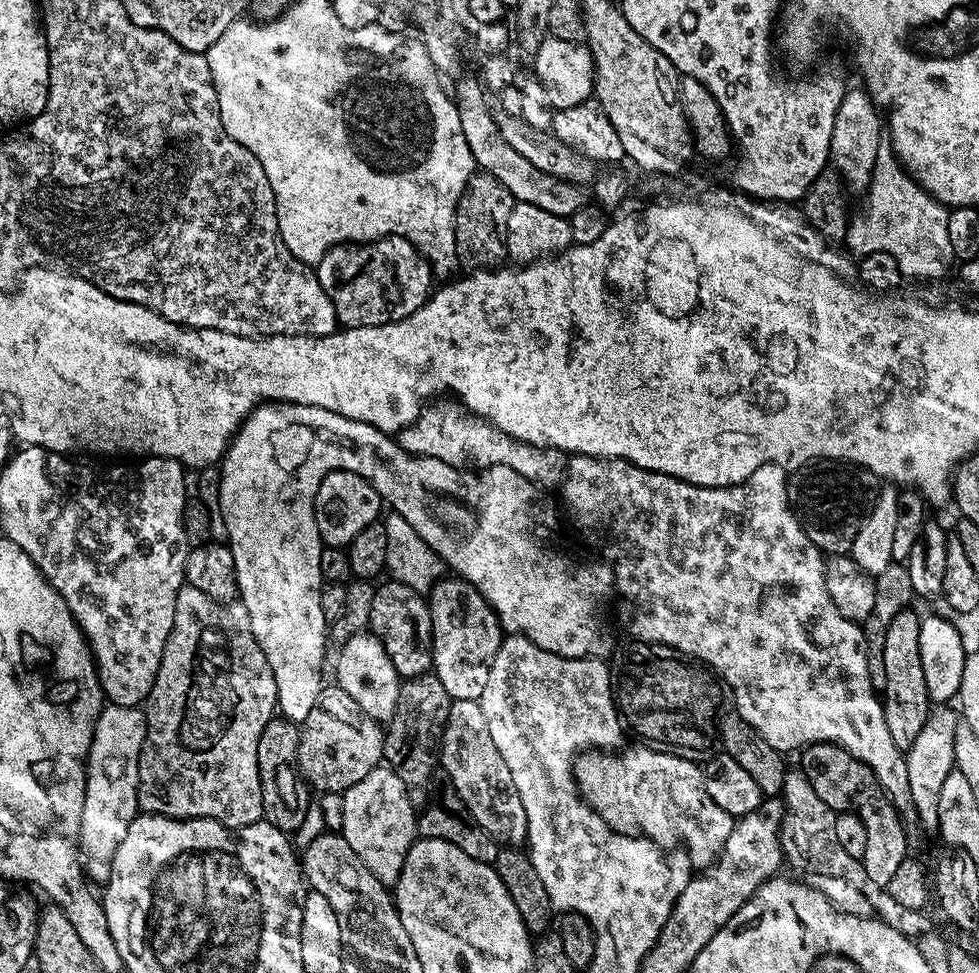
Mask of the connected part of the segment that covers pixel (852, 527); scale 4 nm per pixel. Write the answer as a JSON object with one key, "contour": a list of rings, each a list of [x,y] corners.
{"contour":[[[821,460],[795,469],[788,476],[788,503],[806,538],[828,556],[851,553],[854,538],[876,500],[878,477],[869,468],[839,460]]]}

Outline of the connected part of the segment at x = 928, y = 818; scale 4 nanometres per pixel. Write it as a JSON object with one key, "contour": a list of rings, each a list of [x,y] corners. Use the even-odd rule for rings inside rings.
{"contour":[[[936,706],[926,718],[926,726],[914,738],[914,746],[906,749],[906,774],[910,774],[910,794],[918,810],[920,826],[925,830],[939,829],[938,794],[942,791],[942,782],[954,771],[954,734],[958,723],[958,712],[952,706]]]}

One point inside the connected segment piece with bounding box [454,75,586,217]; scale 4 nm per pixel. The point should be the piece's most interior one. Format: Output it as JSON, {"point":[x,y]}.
{"point":[527,185]}

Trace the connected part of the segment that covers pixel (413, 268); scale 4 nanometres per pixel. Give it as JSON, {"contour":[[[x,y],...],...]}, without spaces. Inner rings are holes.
{"contour":[[[382,236],[363,244],[335,244],[320,263],[314,268],[322,290],[336,307],[336,319],[344,328],[365,328],[366,326],[382,326],[396,324],[404,320],[414,310],[421,308],[427,302],[433,291],[434,273],[428,259],[421,254],[406,238],[401,236]]]}

